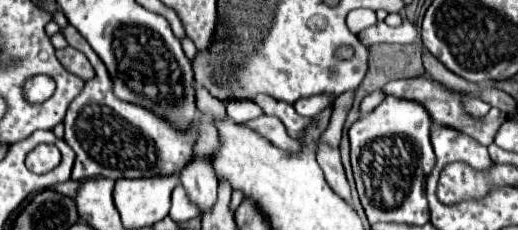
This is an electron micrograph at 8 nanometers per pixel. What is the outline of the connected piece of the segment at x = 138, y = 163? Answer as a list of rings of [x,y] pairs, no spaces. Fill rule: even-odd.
[[[69,25],[63,29],[63,35],[71,47],[87,55],[87,59],[95,69],[95,79],[85,83],[85,89],[71,103],[65,117],[65,141],[77,155],[71,179],[73,181],[83,181],[93,177],[139,179],[139,177],[155,177],[155,175],[169,175],[181,171],[191,159],[191,151],[197,137],[197,123],[189,133],[181,135],[175,133],[175,129],[169,129],[169,125],[165,125],[161,117],[157,117],[155,113],[149,113],[139,105],[117,99],[111,91],[109,73],[103,61],[95,55],[95,51],[81,37],[81,33]]]

